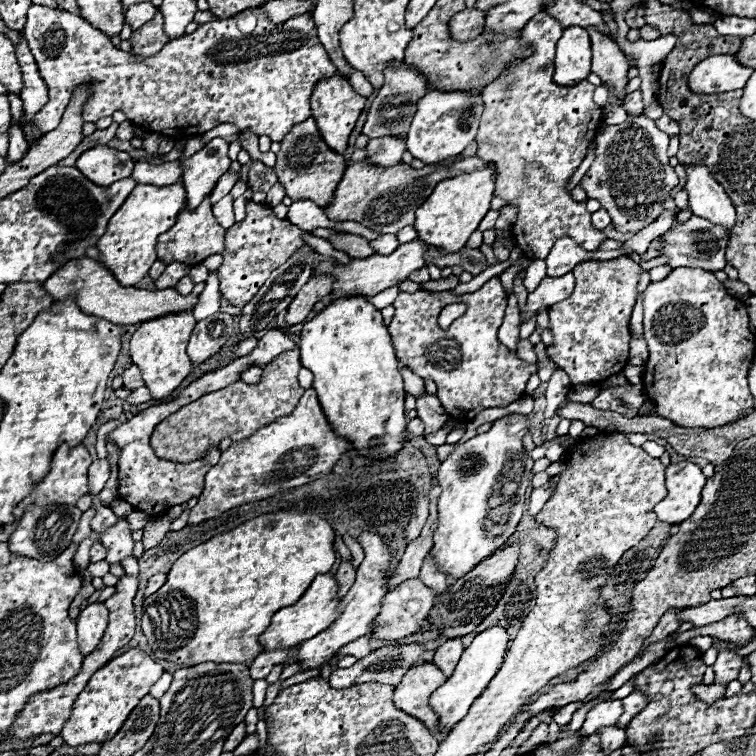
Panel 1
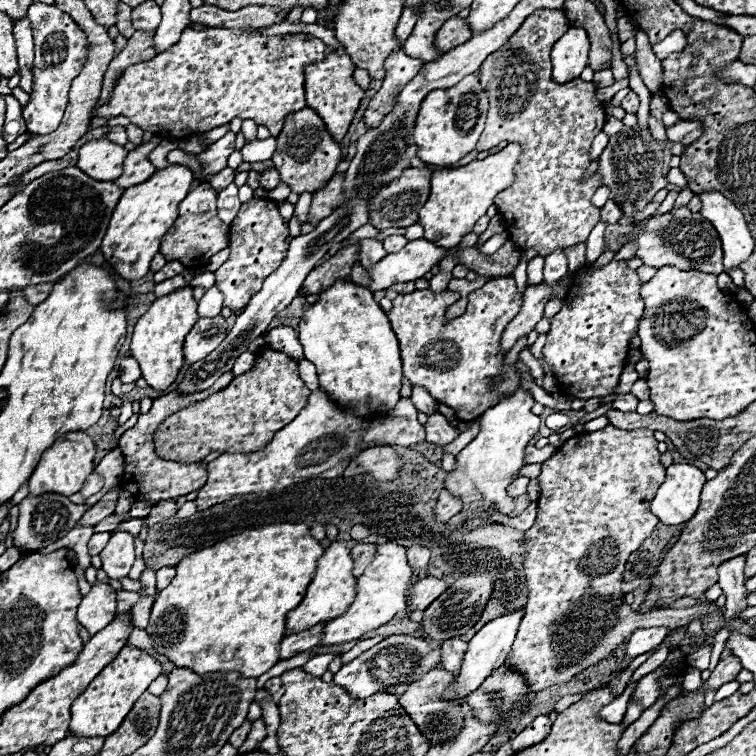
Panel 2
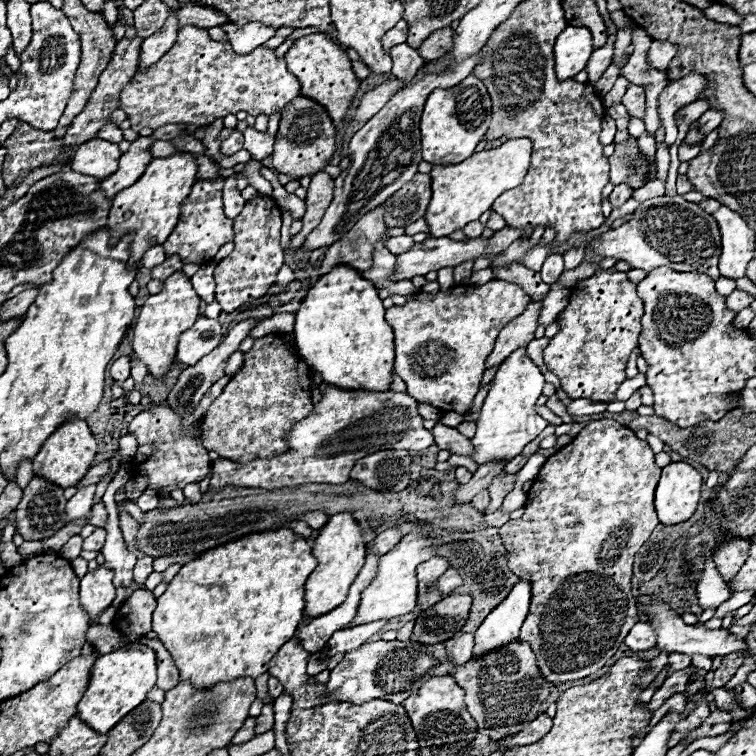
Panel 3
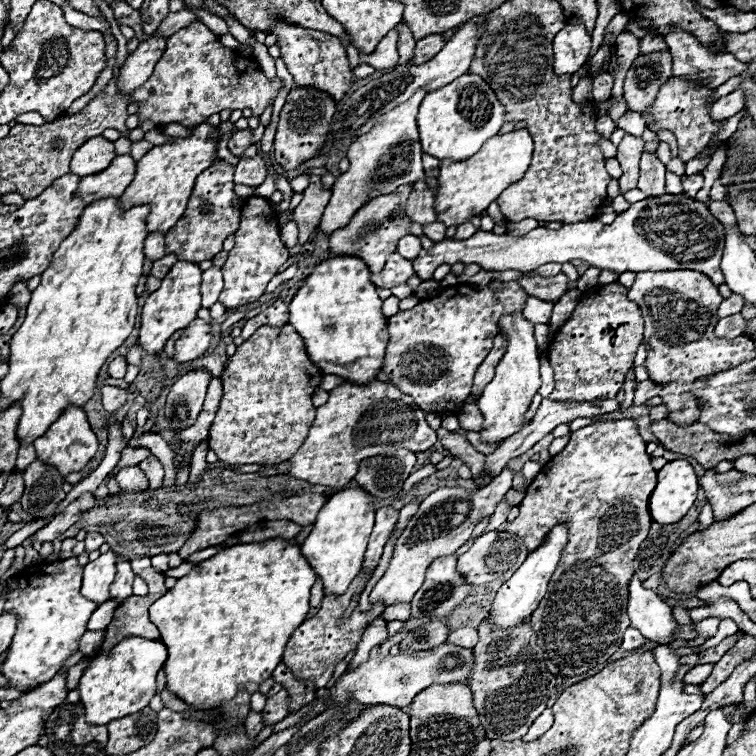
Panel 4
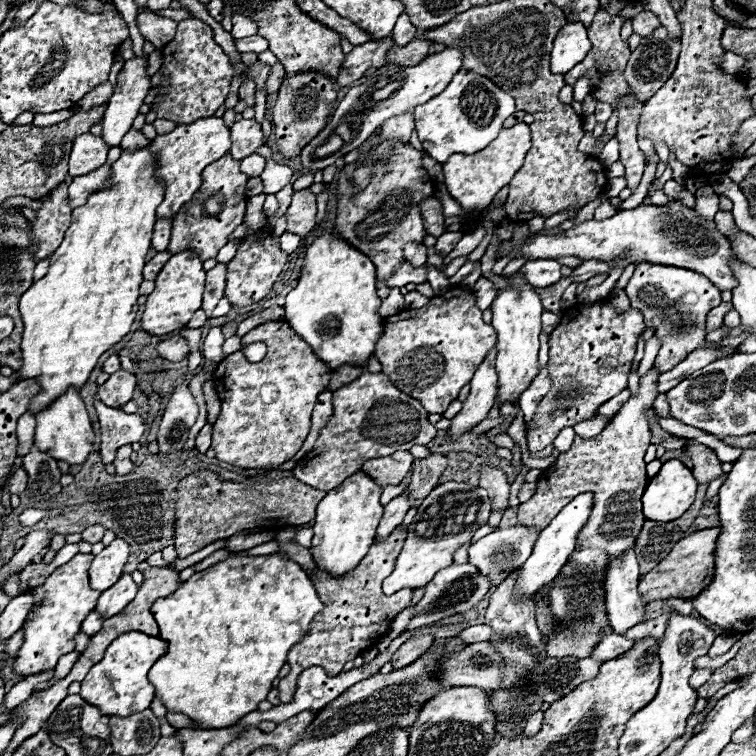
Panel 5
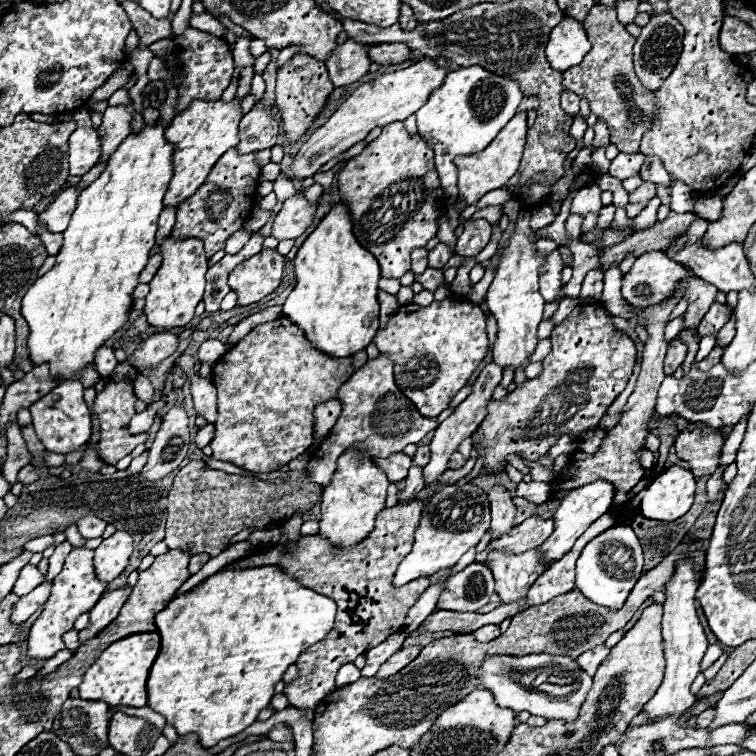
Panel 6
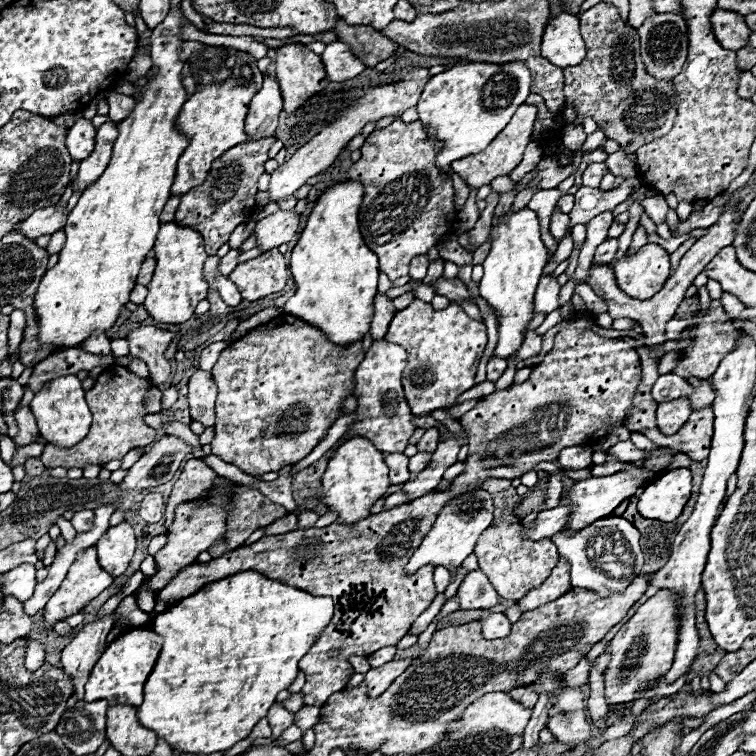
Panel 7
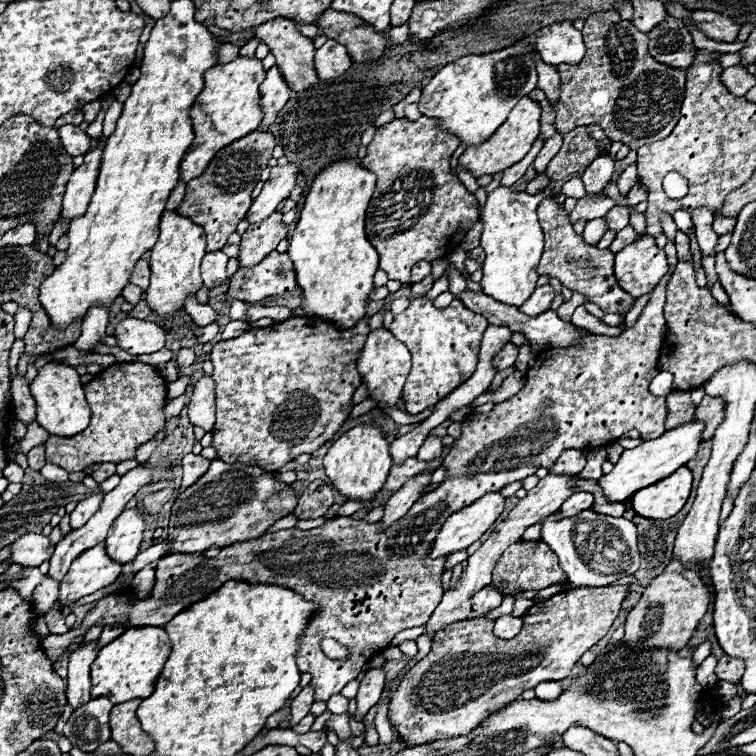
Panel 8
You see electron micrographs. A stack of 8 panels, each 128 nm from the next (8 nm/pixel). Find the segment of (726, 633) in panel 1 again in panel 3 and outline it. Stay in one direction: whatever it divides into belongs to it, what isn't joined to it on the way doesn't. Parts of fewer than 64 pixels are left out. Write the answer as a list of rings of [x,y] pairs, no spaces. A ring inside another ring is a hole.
[[[724,538],[720,542],[714,552],[714,562],[726,582],[730,582],[732,574],[736,574],[736,570],[740,570],[740,566],[746,562],[748,550],[750,542],[744,538]]]

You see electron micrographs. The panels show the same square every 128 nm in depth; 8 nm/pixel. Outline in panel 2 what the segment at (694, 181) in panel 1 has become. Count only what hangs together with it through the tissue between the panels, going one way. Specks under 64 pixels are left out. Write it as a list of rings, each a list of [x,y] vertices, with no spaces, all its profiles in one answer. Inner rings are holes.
[[[704,192],[702,214],[708,218],[720,234],[724,248],[724,270],[738,268],[754,250],[754,238],[744,222],[742,212],[720,192]]]

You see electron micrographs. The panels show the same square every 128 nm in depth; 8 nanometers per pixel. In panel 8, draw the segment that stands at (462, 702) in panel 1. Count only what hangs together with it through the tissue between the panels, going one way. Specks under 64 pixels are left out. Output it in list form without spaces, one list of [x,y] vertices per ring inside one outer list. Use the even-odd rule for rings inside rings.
[[[690,420],[686,424],[680,424],[672,430],[666,430],[660,438],[654,440],[642,440],[636,448],[624,450],[620,460],[614,464],[614,470],[598,480],[604,494],[610,498],[610,502],[624,502],[628,500],[636,490],[650,486],[652,482],[658,482],[660,478],[668,478],[672,472],[676,472],[680,466],[688,464],[700,446],[704,432],[704,422]]]

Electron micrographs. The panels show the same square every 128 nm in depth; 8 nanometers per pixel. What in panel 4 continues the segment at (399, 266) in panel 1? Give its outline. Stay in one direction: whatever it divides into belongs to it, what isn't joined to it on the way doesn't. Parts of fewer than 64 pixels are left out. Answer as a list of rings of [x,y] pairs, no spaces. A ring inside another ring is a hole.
[[[654,196],[632,204],[620,212],[612,224],[598,220],[564,224],[560,230],[534,228],[526,236],[496,236],[492,232],[476,232],[468,240],[442,240],[430,252],[422,250],[414,260],[414,270],[422,280],[430,280],[440,264],[480,264],[484,270],[520,270],[528,272],[548,262],[584,260],[600,270],[622,274],[626,270],[698,270],[716,286],[724,284],[720,270],[724,250],[724,228],[710,214],[708,206],[686,196]]]

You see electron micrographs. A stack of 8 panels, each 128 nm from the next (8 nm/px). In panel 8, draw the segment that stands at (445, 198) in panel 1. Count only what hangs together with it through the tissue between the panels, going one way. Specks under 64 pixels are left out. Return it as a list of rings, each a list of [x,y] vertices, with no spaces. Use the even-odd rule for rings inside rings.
[[[528,96],[520,98],[520,102],[512,108],[506,122],[500,126],[500,130],[496,130],[486,142],[466,148],[466,152],[458,158],[458,164],[464,166],[466,170],[470,170],[476,178],[482,176],[482,174],[496,174],[500,170],[506,170],[506,168],[514,166],[516,162],[520,162],[528,154],[534,140],[538,138],[538,134],[540,134],[540,114],[542,114],[542,108],[540,108],[538,102],[530,100]]]

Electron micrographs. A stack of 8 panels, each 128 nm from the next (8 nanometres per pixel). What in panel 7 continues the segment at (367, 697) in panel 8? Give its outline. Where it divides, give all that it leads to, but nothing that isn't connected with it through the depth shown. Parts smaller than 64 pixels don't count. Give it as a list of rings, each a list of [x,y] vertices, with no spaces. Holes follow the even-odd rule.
[[[410,658],[406,660],[392,660],[384,666],[378,668],[370,668],[364,676],[364,682],[368,686],[368,698],[378,698],[392,682],[396,676],[400,676],[410,664]]]

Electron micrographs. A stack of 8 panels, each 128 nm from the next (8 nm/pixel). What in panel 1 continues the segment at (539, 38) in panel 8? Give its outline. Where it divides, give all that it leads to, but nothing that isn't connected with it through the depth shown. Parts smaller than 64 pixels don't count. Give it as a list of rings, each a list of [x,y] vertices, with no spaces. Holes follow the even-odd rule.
[[[580,26],[564,30],[556,44],[554,82],[560,86],[574,86],[590,74],[590,38]]]

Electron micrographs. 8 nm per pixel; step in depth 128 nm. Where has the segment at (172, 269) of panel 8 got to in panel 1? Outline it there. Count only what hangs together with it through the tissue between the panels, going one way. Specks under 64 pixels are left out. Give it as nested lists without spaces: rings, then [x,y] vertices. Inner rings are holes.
[[[186,310],[186,312],[164,314],[160,318],[146,320],[134,332],[134,336],[130,340],[130,356],[132,356],[132,362],[136,362],[136,366],[140,366],[142,378],[144,378],[146,386],[150,388],[152,398],[162,400],[162,398],[170,396],[180,386],[180,382],[192,372],[192,362],[186,354],[186,346],[188,346],[188,338],[192,334],[194,324],[196,324],[196,320],[192,316],[192,310]]]

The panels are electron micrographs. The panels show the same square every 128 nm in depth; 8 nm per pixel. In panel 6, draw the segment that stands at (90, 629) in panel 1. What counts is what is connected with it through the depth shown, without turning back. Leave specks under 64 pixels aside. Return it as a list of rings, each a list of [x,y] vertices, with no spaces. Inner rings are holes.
[[[116,530],[110,538],[104,538],[94,552],[96,576],[102,582],[112,582],[128,566],[128,558],[132,554],[132,536],[124,530]]]

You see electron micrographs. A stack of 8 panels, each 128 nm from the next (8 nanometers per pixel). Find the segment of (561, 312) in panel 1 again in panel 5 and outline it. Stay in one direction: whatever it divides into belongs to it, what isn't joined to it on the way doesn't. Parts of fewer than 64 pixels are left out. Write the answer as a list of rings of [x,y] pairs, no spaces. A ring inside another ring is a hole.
[[[606,298],[592,304],[576,304],[562,314],[560,324],[550,334],[550,362],[548,376],[552,386],[538,402],[534,416],[524,424],[528,450],[540,452],[566,426],[592,420],[598,408],[626,388],[626,378],[632,370],[638,336],[646,329],[640,310],[618,312],[610,308]],[[586,312],[586,314],[584,314]]]

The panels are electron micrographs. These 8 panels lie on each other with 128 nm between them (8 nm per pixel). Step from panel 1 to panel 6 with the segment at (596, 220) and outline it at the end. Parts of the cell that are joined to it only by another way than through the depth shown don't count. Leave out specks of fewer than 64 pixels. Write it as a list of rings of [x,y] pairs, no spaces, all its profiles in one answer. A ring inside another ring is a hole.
[[[594,4],[588,16],[584,18],[582,26],[592,48],[578,66],[564,72],[564,90],[574,92],[580,98],[586,98],[592,114],[606,122],[612,144],[616,144],[620,152],[634,154],[638,152],[640,138],[652,126],[652,118],[656,112],[654,92],[644,88],[634,72],[634,38],[618,22],[616,8],[608,8],[604,4]],[[644,182],[636,192],[630,194],[630,202],[634,202],[634,204],[644,204],[644,206],[646,206],[654,196],[656,196],[656,184]]]

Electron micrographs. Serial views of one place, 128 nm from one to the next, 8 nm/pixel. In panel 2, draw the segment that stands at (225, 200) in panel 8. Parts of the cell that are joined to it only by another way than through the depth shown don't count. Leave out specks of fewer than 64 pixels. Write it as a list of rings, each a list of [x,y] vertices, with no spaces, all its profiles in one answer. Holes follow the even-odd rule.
[[[200,182],[188,194],[188,198],[184,198],[184,202],[180,202],[180,216],[176,218],[172,230],[168,230],[168,234],[162,238],[162,244],[160,244],[160,252],[164,254],[166,260],[178,260],[186,268],[198,270],[198,268],[204,268],[216,252],[220,252],[222,248],[228,246],[230,226],[218,218],[216,200],[218,200],[216,190],[212,190],[212,186],[208,182]]]

